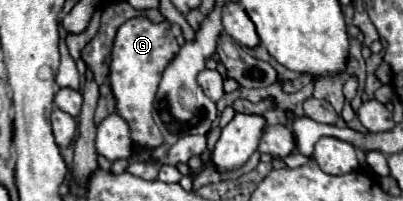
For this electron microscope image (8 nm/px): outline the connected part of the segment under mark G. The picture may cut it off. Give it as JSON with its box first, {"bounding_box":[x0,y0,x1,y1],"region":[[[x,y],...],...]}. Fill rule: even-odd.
{"bounding_box":[110,16,180,148],"region":[[[138,16],[126,20],[118,28],[112,50],[112,64],[110,64],[110,86],[116,98],[116,112],[124,120],[128,120],[132,130],[132,140],[138,146],[156,148],[162,144],[160,130],[152,120],[152,100],[156,96],[156,88],[164,68],[168,66],[168,60],[176,56],[176,48],[180,46],[166,20],[154,24],[146,16]]]}

